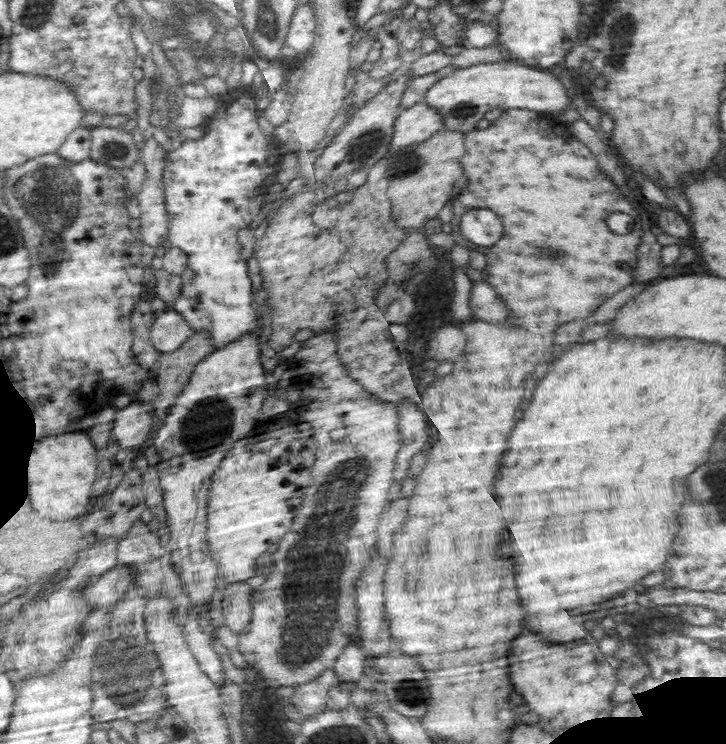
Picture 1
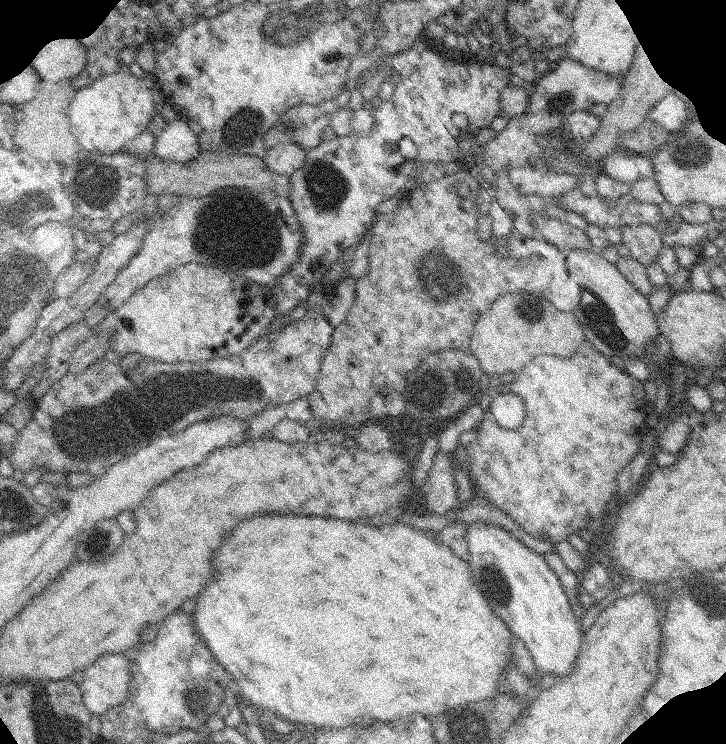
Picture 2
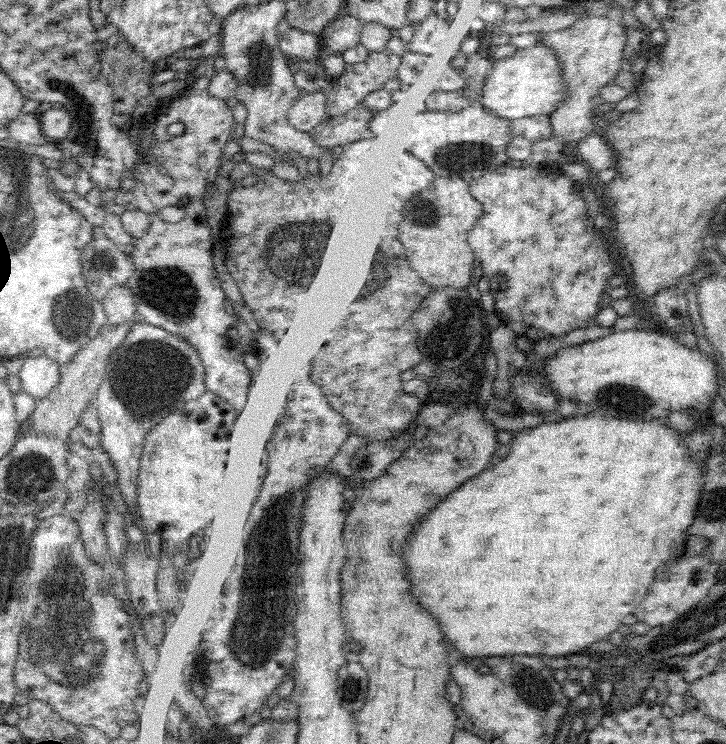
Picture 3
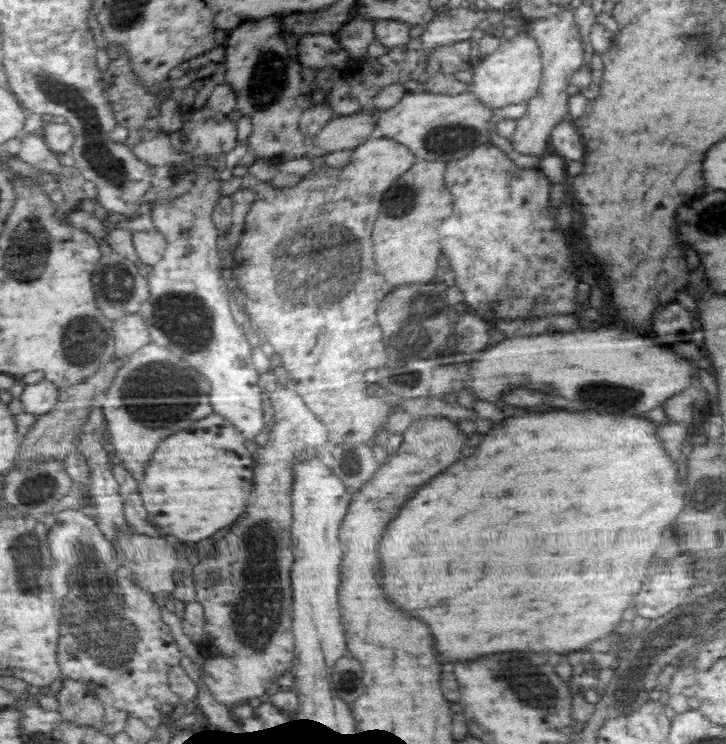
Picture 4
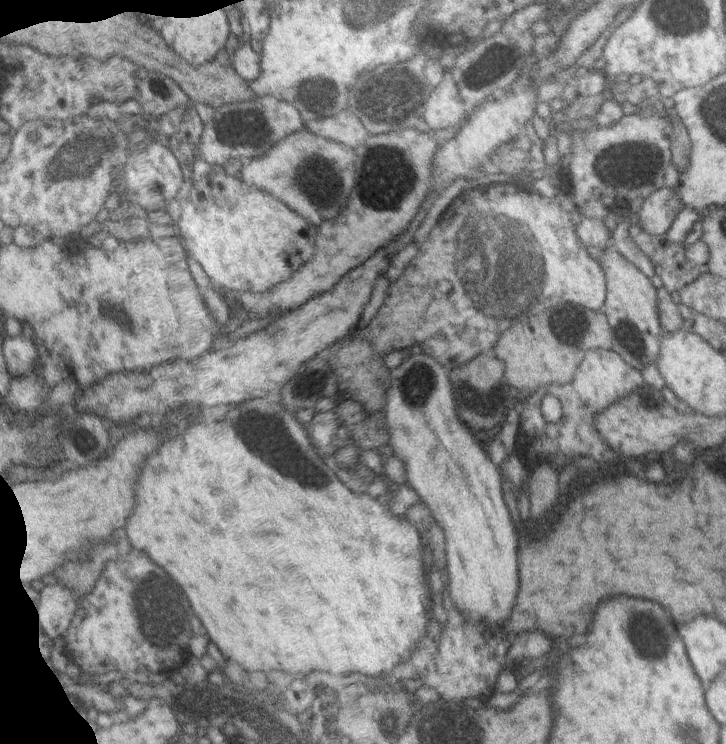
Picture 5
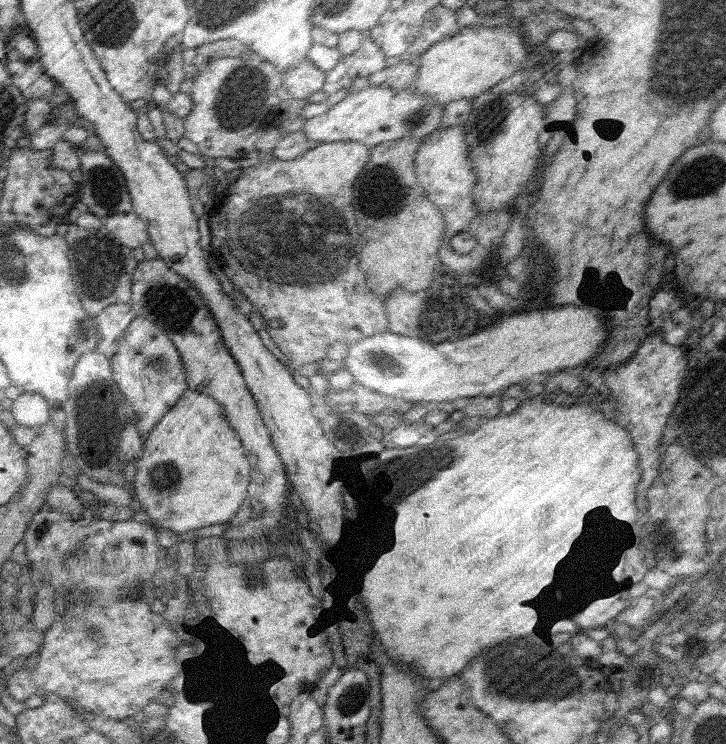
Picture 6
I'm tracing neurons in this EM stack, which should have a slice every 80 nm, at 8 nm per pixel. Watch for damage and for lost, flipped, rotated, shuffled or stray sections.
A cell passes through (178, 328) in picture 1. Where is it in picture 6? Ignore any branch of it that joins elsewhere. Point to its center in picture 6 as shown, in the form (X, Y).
(110, 327)

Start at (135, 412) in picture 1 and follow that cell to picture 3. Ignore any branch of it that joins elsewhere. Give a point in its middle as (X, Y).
(39, 375)

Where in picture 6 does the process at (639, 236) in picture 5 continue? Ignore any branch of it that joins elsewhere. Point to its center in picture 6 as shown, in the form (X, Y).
(366, 61)

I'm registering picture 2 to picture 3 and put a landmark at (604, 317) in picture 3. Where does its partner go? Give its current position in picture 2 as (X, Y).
(543, 532)

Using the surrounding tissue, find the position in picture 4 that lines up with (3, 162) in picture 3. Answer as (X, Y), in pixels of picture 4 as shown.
(14, 178)

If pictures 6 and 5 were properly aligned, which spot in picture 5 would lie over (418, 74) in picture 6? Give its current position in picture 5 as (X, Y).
(668, 326)

